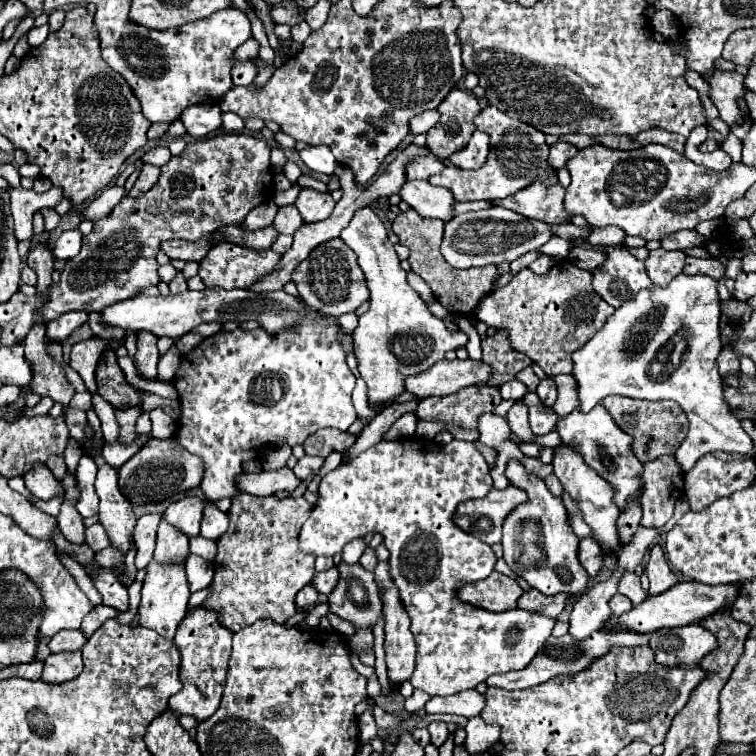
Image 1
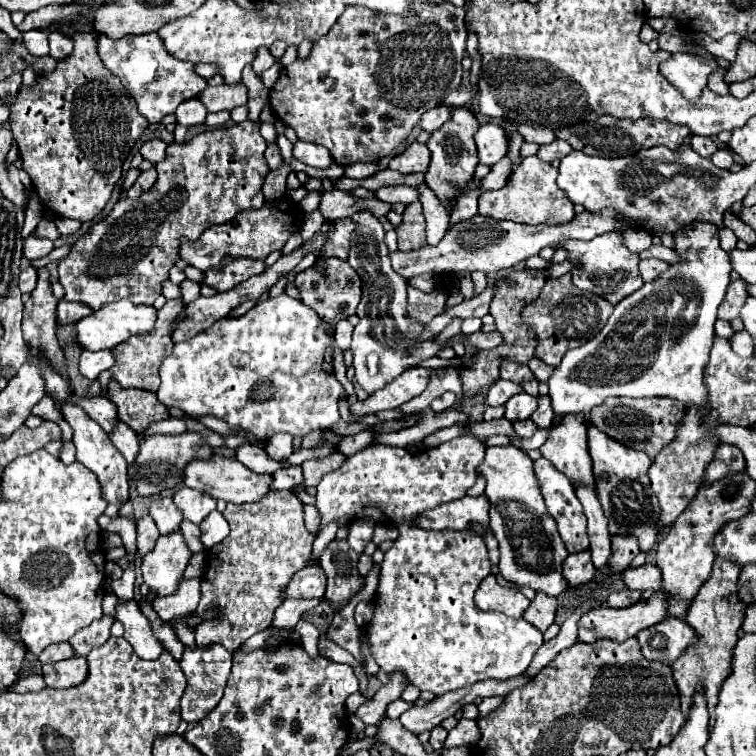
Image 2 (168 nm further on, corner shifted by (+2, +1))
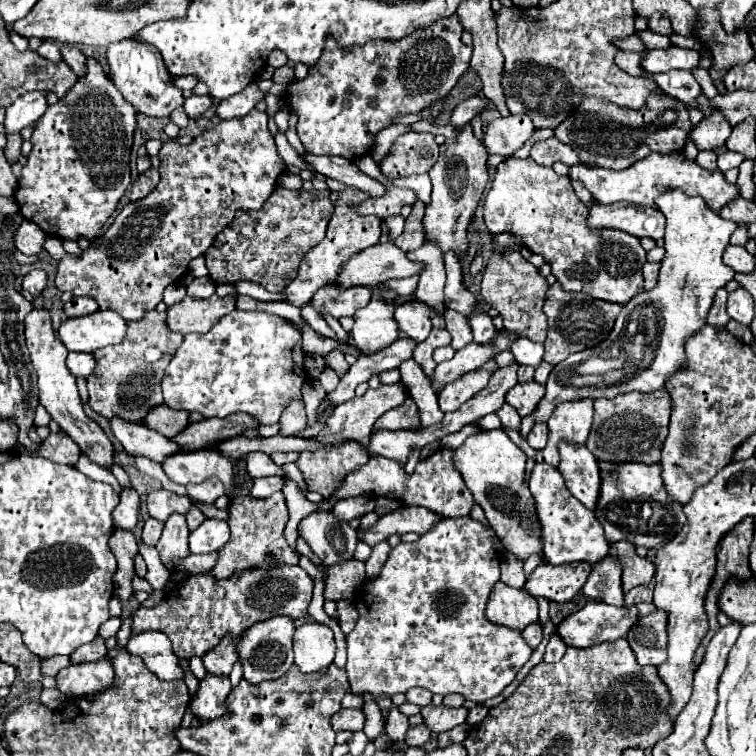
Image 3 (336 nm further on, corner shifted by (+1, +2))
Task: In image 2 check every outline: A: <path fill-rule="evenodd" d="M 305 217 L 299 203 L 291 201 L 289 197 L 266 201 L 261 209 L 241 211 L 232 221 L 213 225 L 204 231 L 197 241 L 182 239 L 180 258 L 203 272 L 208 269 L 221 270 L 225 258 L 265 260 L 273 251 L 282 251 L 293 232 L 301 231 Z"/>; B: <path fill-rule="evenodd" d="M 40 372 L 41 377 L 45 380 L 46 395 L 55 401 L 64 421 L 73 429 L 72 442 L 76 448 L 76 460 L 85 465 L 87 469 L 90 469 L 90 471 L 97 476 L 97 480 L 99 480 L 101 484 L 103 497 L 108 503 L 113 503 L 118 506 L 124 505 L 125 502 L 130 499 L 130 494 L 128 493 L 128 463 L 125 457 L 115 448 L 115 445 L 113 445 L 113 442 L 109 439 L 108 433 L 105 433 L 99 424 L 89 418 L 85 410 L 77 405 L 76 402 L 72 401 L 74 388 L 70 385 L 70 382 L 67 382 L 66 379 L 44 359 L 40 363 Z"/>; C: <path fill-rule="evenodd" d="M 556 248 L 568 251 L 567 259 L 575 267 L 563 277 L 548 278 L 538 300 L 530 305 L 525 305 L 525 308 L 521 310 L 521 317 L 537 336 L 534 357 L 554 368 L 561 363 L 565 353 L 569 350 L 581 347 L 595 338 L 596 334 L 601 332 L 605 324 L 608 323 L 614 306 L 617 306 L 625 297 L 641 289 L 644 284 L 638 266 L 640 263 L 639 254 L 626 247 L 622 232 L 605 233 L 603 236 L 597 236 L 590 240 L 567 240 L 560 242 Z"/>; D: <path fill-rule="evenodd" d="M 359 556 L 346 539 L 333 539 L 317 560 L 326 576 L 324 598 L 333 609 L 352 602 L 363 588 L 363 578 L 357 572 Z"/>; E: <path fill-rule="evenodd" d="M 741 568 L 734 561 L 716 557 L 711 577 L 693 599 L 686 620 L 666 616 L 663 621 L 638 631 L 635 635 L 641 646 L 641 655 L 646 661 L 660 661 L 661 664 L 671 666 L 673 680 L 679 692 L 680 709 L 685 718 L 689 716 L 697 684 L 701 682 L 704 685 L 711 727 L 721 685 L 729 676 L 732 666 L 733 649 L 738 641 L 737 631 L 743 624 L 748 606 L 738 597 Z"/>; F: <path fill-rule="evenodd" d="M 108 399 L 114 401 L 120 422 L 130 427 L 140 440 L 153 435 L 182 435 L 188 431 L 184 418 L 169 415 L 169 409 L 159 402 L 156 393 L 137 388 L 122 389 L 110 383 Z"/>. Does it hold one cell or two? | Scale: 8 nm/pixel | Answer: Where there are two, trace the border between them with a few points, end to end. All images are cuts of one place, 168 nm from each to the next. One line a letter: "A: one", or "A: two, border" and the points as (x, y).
A: one
B: one
C: two, border (570, 273), (571, 281), (577, 287), (602, 296), (614, 305)
D: one
E: two, border (686, 620), (685, 622), (693, 631), (694, 639), (671, 665)
F: two, border (172, 416), (154, 423), (141, 437)

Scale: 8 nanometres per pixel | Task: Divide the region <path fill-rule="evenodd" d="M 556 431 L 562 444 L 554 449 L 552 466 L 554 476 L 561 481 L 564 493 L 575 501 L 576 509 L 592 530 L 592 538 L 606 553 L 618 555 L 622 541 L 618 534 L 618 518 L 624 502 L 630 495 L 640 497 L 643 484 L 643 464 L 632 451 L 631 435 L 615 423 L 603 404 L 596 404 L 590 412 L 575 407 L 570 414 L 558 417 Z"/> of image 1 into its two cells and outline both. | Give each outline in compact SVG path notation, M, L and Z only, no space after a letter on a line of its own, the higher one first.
M596 404L587 413L581 411L581 407L575 407L570 414L558 417L556 431L564 445L571 446L573 451L580 454L580 458L583 458L589 468L613 484L616 491L615 504L620 506L620 509L624 507L624 502L630 495L640 497L643 488L641 481L643 464L632 451L631 435L619 428L603 404Z
M562 443L554 451L552 460L554 476L561 481L564 493L567 493L568 497L575 501L576 509L582 515L585 524L592 530L592 538L595 538L606 553L610 553L612 556L618 555L622 548L622 541L618 534L618 518L621 509L615 504L616 491L613 484L589 468L583 458L580 458L580 454L573 451L571 446Z

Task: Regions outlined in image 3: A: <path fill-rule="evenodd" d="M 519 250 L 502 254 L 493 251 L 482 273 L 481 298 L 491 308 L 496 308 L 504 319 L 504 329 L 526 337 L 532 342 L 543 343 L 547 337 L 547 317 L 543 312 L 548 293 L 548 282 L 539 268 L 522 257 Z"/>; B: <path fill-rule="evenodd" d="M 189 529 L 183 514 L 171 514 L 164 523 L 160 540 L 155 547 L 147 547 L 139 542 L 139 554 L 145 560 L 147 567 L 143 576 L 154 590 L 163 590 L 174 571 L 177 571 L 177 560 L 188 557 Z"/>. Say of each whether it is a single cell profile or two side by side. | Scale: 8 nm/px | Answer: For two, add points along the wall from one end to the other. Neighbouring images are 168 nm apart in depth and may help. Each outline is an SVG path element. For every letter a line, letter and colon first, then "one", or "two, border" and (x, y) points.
A: one
B: two, border (155, 547), (154, 549), (157, 552), (159, 561), (171, 574)

